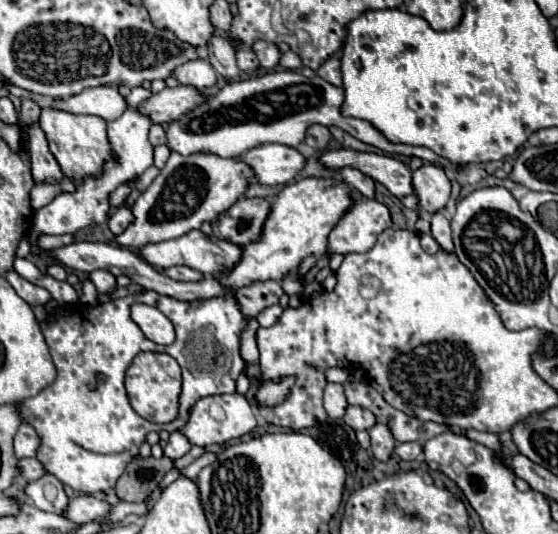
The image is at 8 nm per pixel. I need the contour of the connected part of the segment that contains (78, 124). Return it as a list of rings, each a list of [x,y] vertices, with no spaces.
[[[42,108],[40,114],[40,126],[48,138],[50,152],[62,166],[64,174],[68,178],[80,180],[82,176],[88,174],[98,174],[104,160],[110,158],[110,146],[106,138],[106,122],[98,116],[76,116],[64,110],[54,110],[54,108]]]

